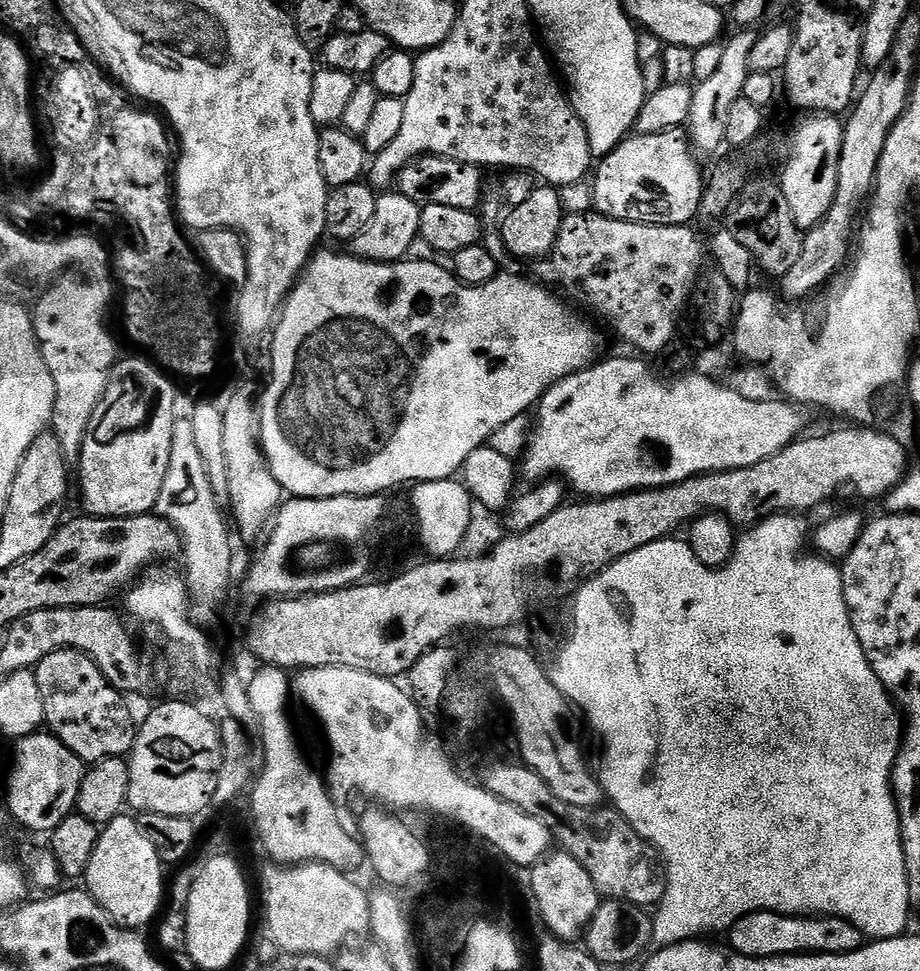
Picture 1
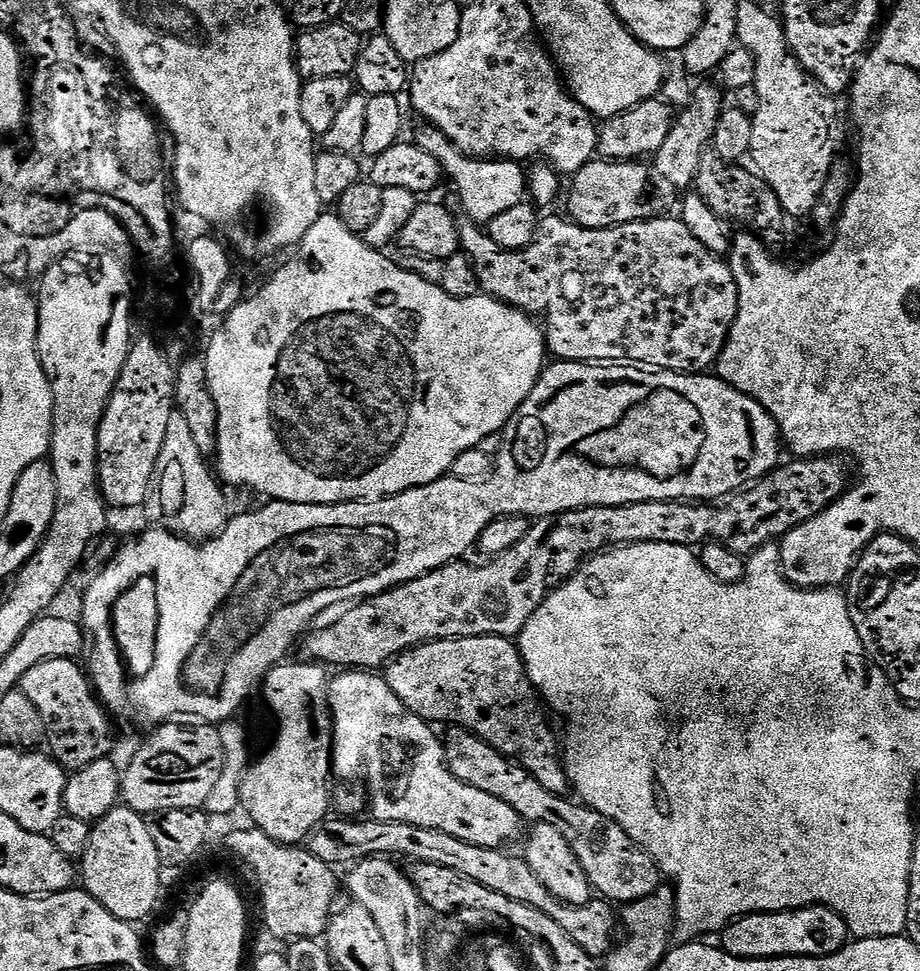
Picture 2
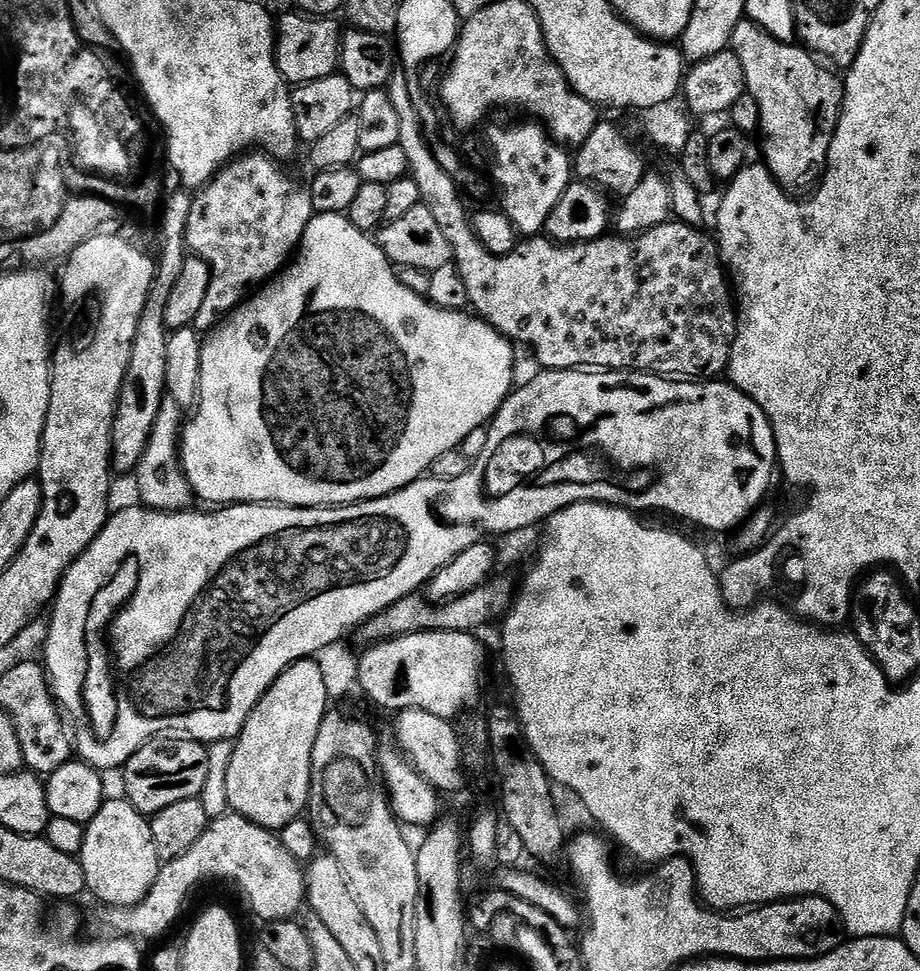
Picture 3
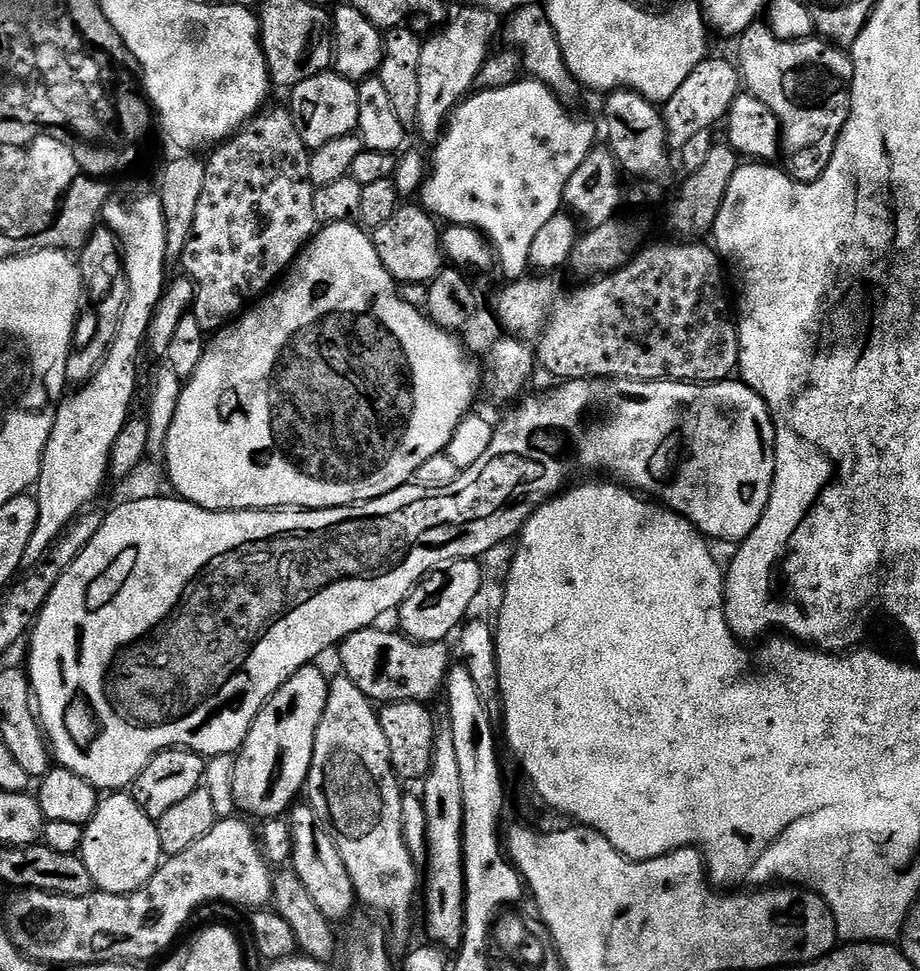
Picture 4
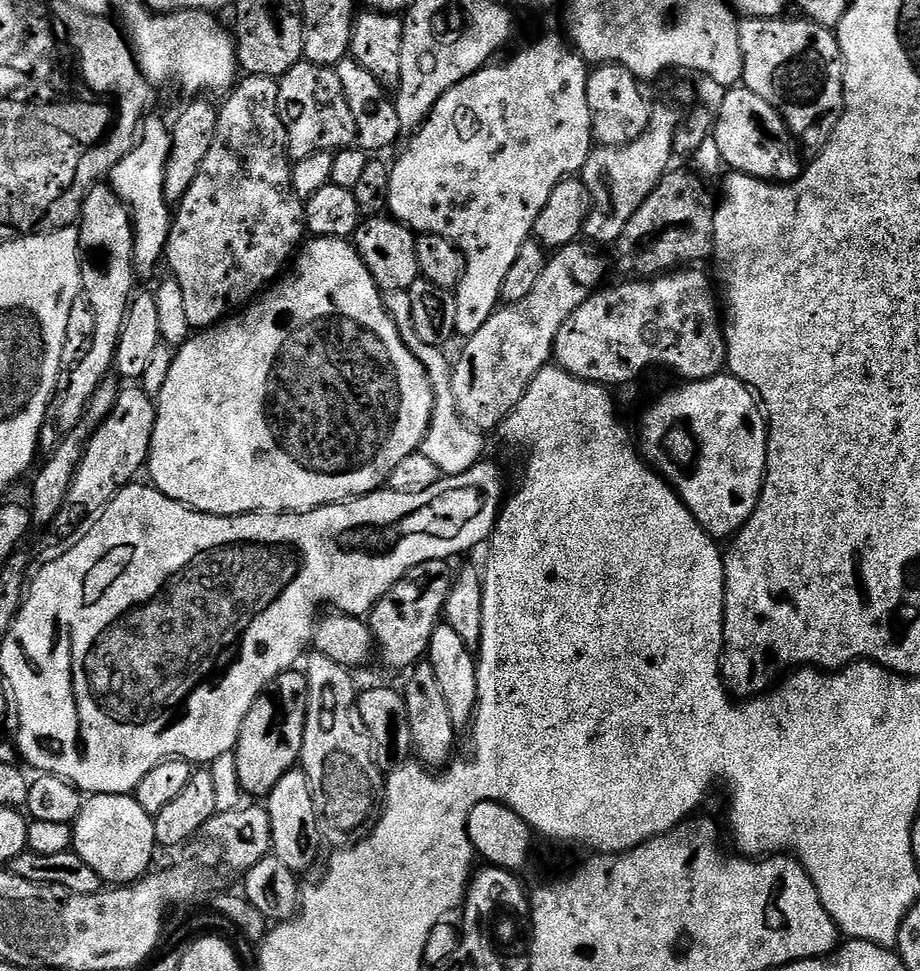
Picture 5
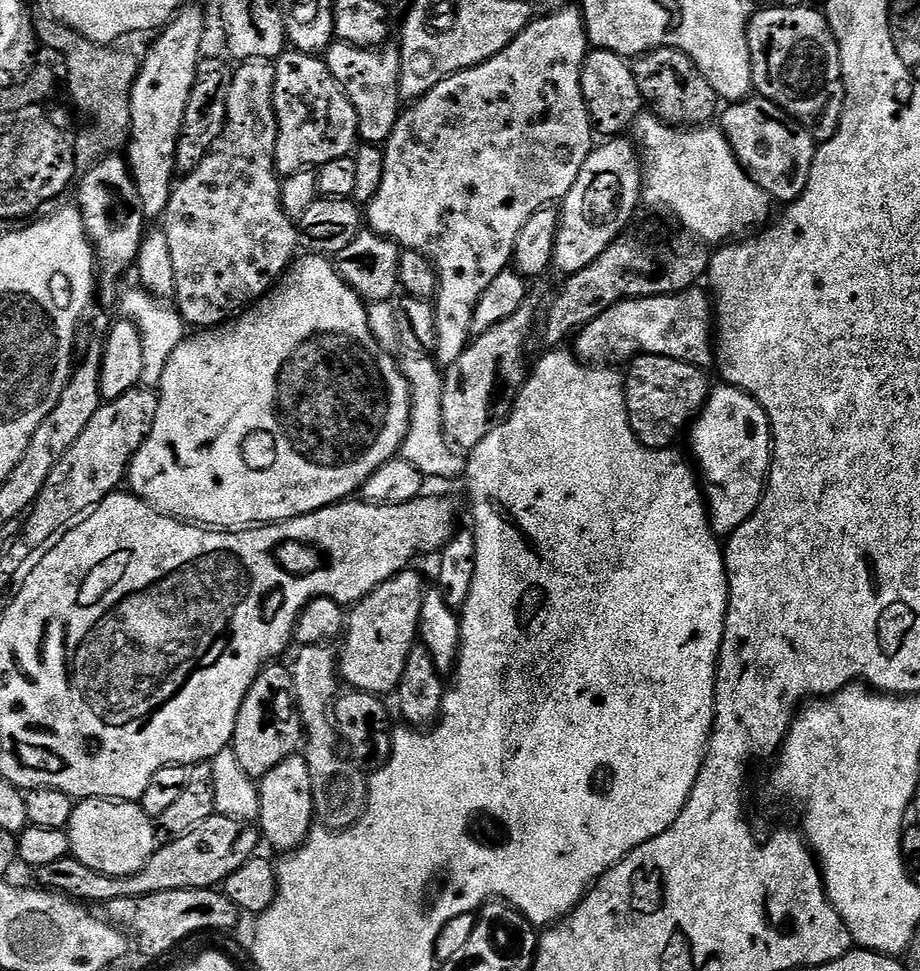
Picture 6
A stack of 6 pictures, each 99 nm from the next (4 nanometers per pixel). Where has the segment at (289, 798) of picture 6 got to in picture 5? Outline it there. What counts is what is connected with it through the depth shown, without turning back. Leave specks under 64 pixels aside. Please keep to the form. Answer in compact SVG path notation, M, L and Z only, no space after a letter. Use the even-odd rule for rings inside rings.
M303 767L290 769L282 778L278 778L278 786L266 798L266 809L269 814L272 831L271 851L290 870L303 874L316 860L320 852L320 817L316 815L312 787Z

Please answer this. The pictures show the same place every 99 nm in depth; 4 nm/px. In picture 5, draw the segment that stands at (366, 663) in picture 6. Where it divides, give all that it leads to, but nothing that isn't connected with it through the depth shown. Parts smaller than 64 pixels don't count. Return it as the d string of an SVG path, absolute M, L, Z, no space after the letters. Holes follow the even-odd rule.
M431 560L414 566L372 608L370 627L378 656L388 668L411 669L425 659L430 638L441 623L446 598L452 589L453 569L449 561Z

